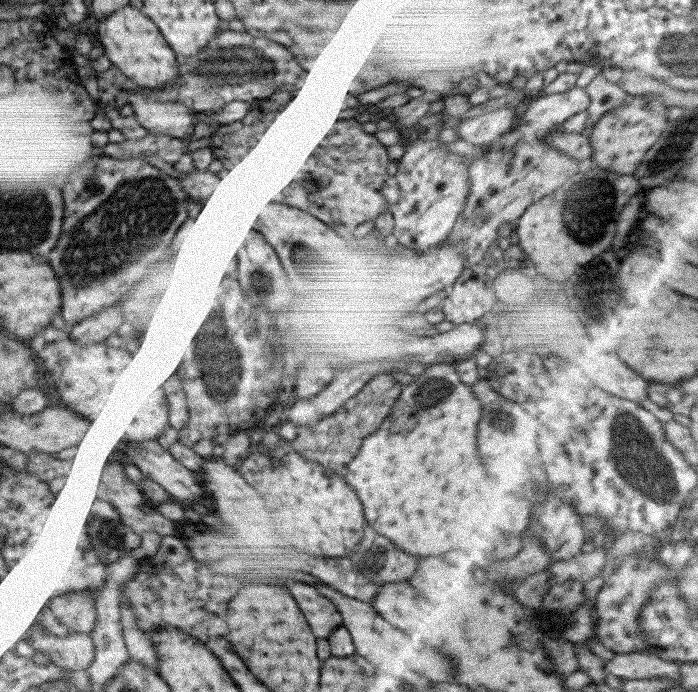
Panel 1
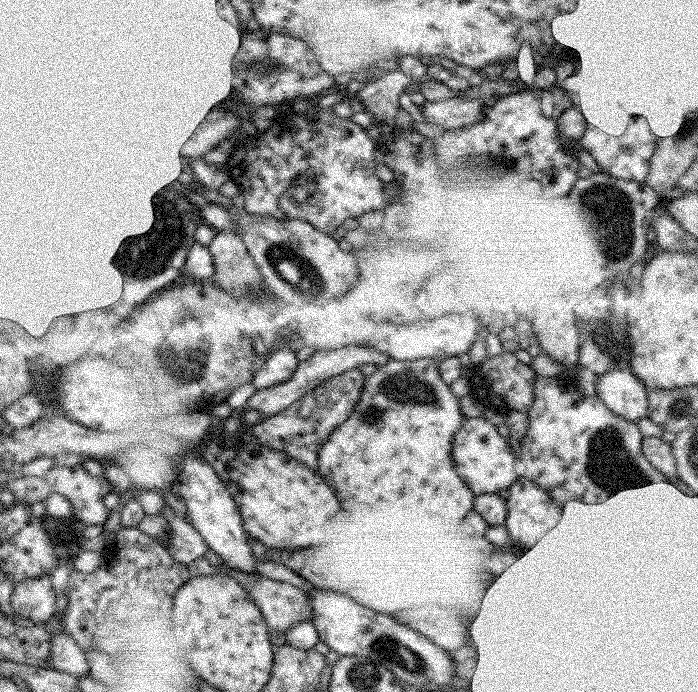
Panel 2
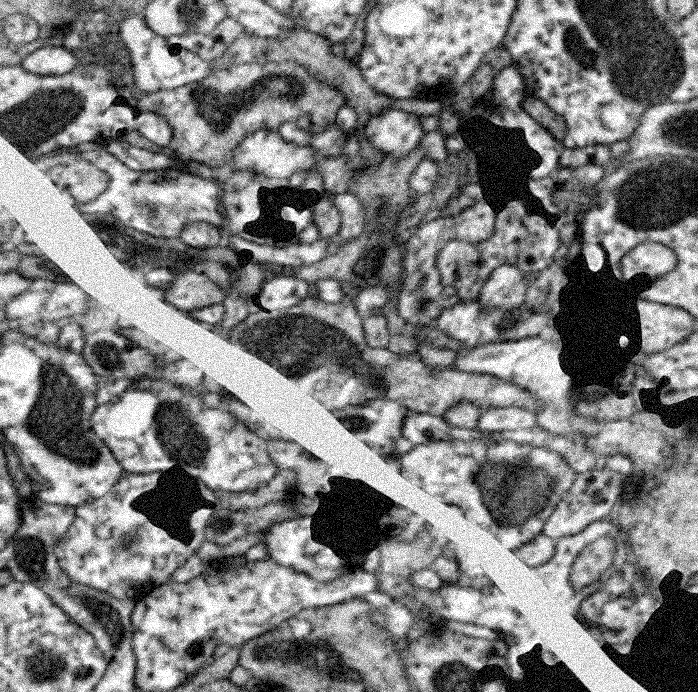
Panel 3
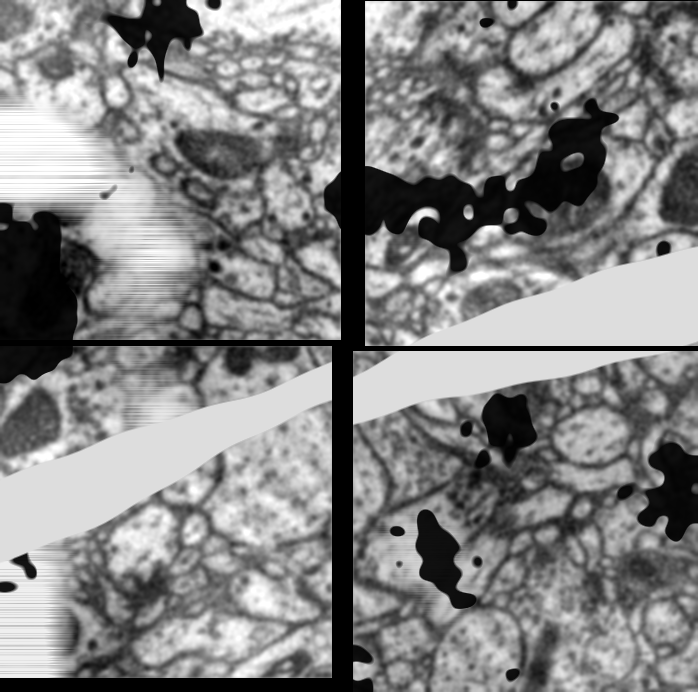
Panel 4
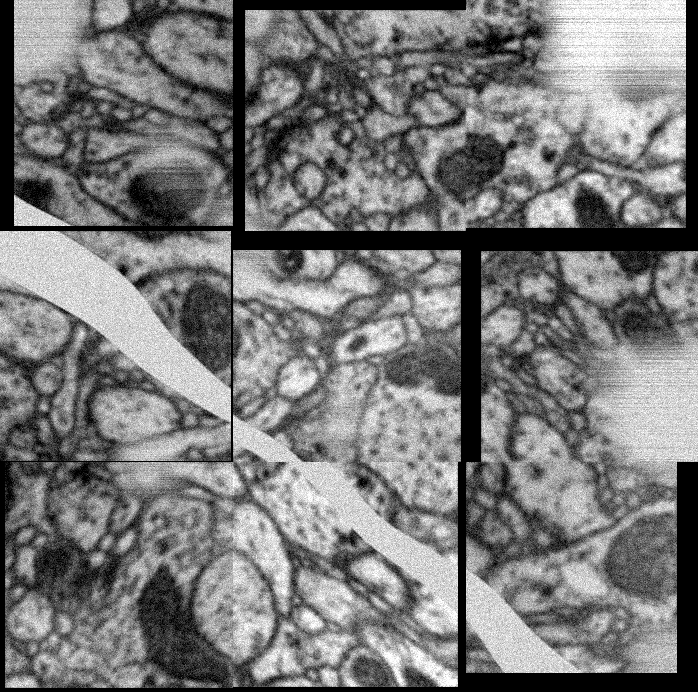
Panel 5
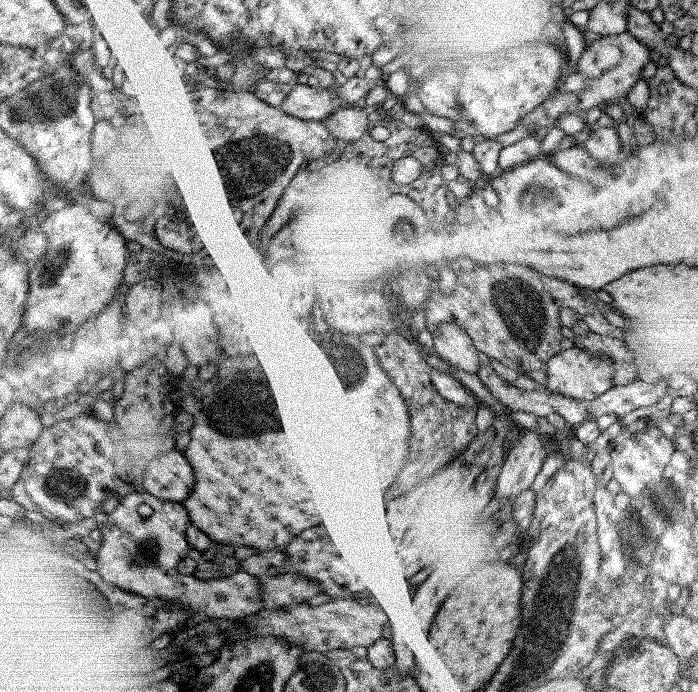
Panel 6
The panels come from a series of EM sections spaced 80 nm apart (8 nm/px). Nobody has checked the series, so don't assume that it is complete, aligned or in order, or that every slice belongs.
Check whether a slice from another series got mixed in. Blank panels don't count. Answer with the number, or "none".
3

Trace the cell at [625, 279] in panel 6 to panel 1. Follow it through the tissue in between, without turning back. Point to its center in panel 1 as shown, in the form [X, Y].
[16, 291]

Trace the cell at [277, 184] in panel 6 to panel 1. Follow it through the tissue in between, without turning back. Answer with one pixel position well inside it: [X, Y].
[507, 178]

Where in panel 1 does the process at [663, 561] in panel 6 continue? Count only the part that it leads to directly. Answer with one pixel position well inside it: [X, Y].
[75, 611]

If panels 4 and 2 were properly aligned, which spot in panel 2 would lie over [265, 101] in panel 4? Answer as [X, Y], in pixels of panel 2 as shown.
[430, 112]

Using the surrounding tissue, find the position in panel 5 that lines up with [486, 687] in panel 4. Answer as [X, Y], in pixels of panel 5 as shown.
[227, 628]

